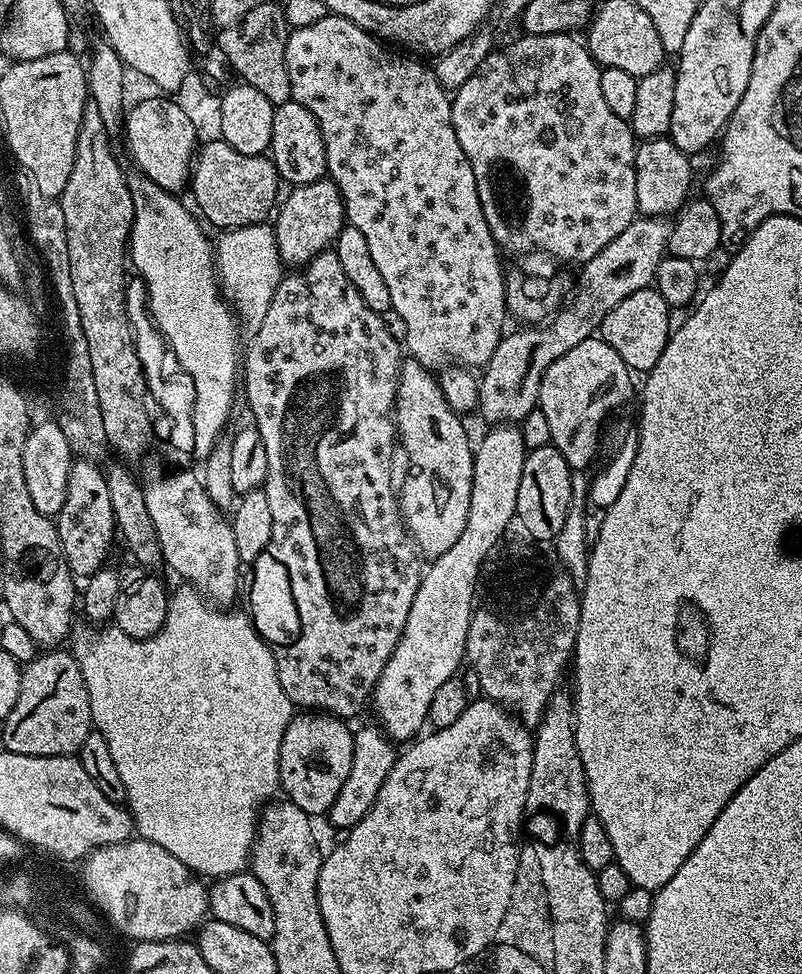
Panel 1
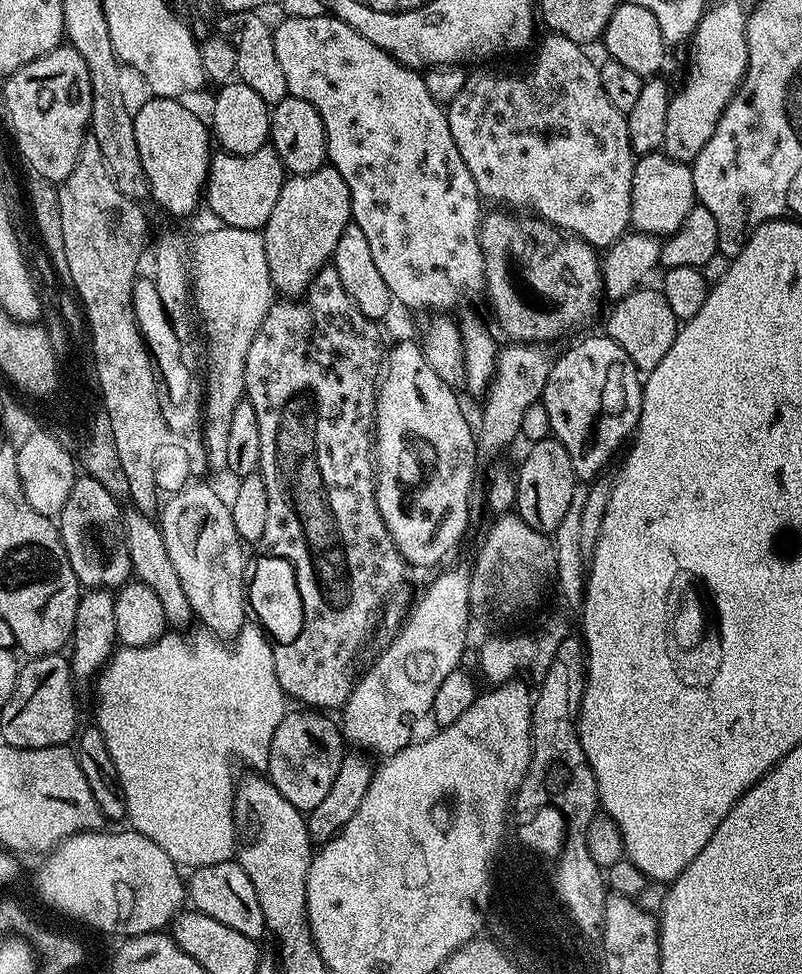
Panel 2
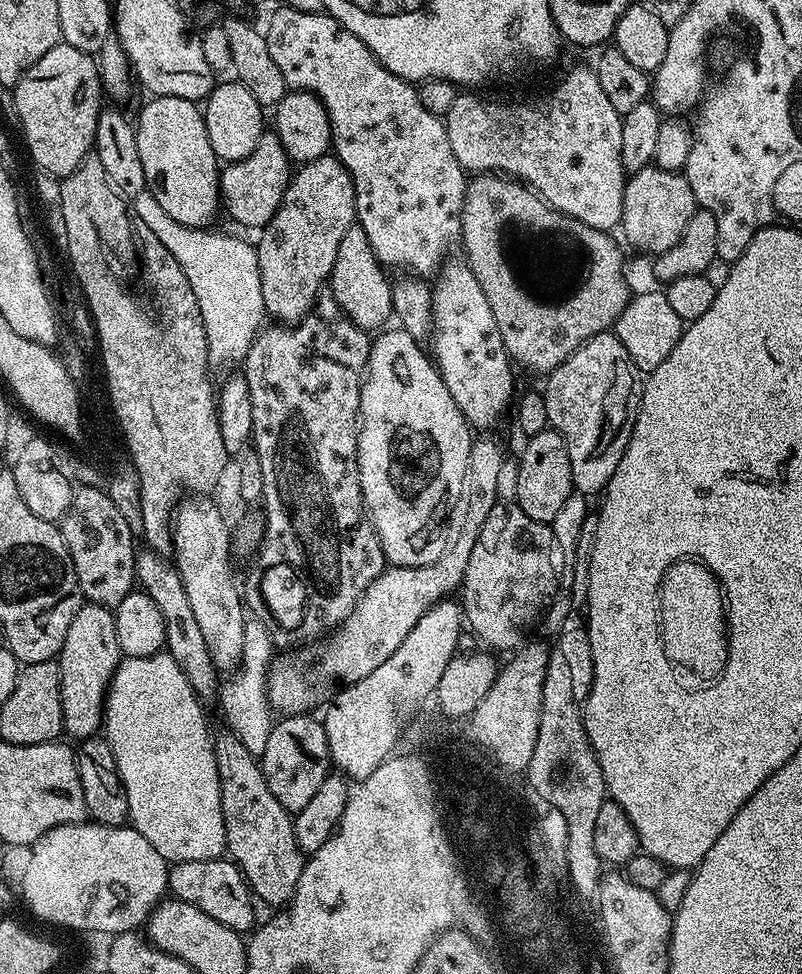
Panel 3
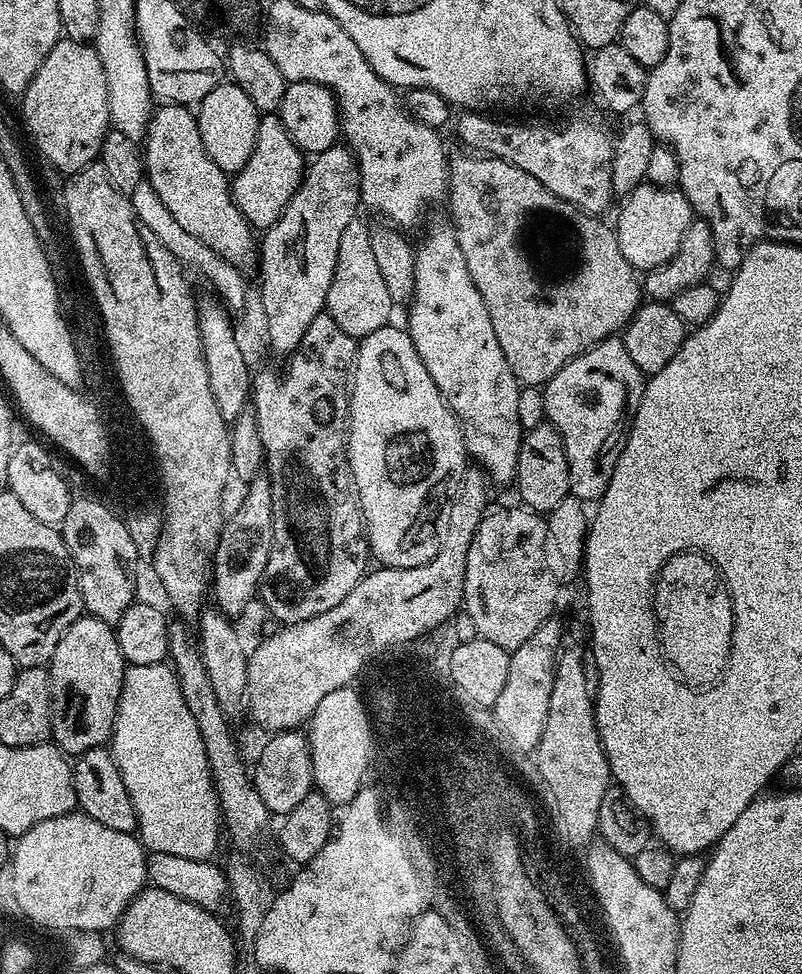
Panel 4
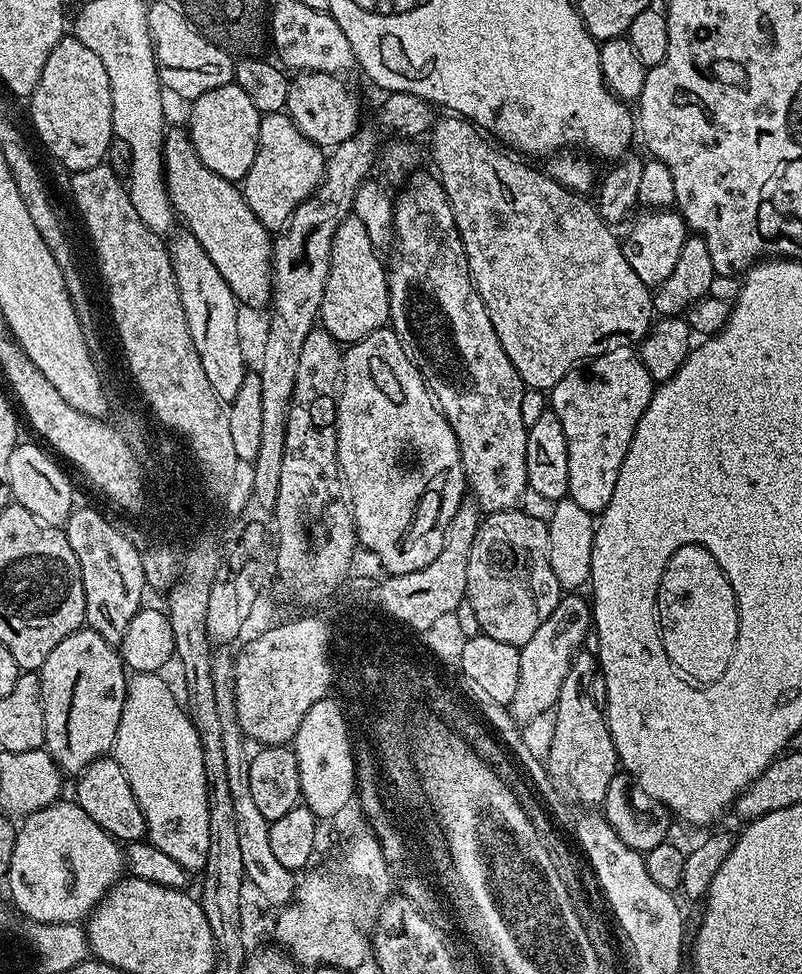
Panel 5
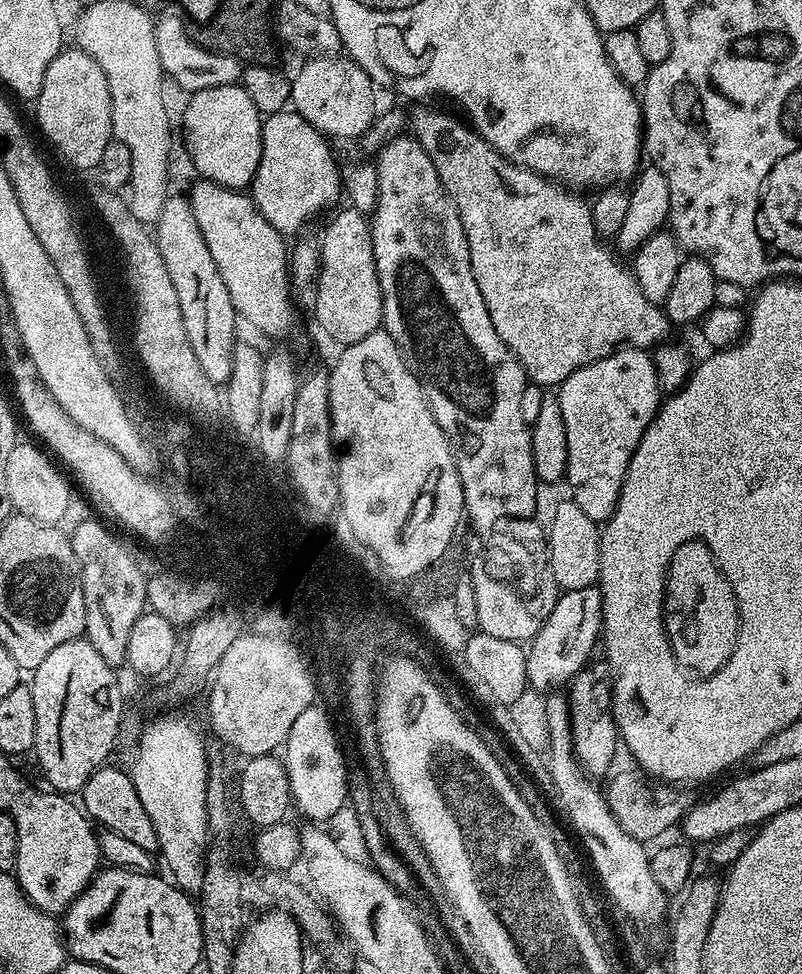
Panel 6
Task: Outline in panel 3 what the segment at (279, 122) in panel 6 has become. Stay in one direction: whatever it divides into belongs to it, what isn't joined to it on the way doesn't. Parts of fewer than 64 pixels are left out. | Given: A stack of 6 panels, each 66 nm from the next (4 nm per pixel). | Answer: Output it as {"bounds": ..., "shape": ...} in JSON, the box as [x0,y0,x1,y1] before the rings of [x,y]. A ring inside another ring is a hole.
{"bounds":[220,130,290,229],"shape":[[[265,130],[258,138],[258,146],[246,158],[223,165],[220,174],[220,199],[223,211],[244,228],[263,229],[274,218],[288,189],[290,161],[275,131]]]}

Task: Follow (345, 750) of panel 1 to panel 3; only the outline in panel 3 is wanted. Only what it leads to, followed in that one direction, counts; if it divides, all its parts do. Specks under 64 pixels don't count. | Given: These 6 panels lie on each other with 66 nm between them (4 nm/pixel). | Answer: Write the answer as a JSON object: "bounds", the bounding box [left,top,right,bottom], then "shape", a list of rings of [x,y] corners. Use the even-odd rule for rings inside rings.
{"bounds":[258,714,330,814],"shape":[[[301,714],[299,716],[284,716],[277,719],[270,730],[270,738],[266,738],[266,750],[258,754],[260,769],[266,778],[266,786],[270,786],[270,794],[282,802],[287,812],[297,814],[317,793],[323,780],[330,773],[330,757],[328,754],[328,739],[323,723],[315,720],[315,715]]]}

